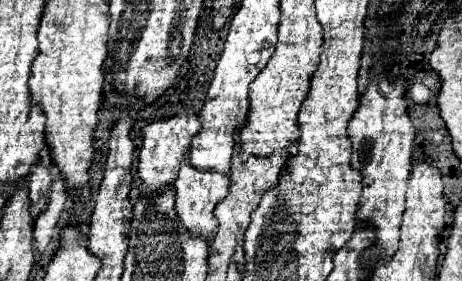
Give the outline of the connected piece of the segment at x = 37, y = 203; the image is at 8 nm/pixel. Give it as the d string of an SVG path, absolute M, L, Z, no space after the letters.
M38 163L28 179L28 197L30 197L30 215L38 219L38 215L46 209L48 193L52 189L52 173L44 163Z

